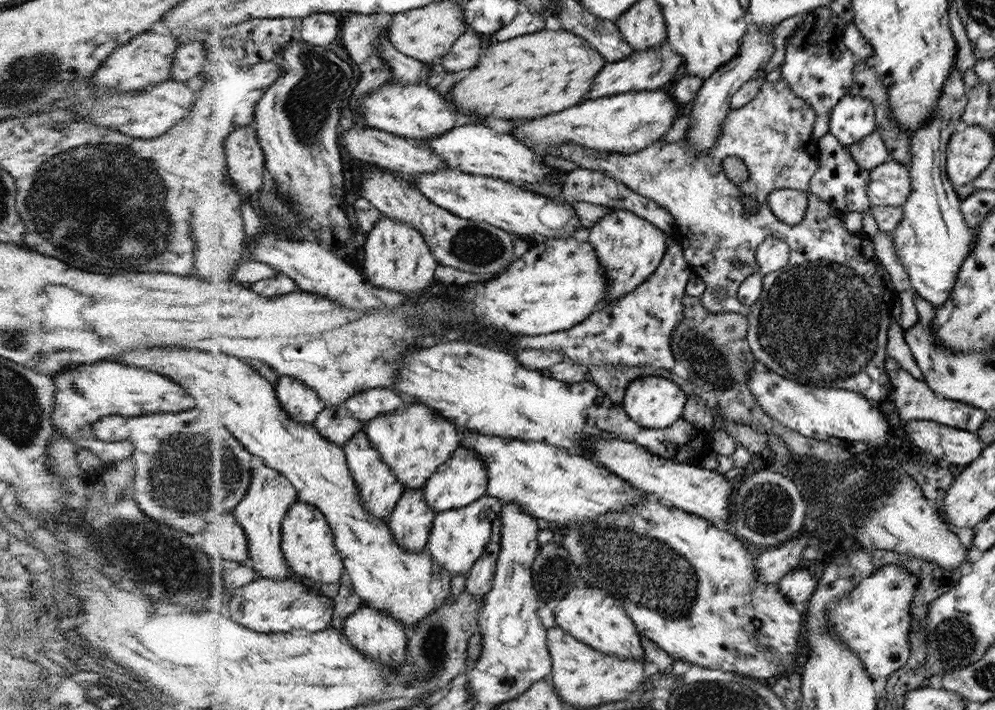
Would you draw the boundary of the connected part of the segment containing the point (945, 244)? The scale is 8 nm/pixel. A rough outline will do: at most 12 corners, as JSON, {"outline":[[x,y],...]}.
{"outline":[[958,66],[912,136],[892,231],[918,295],[947,304],[973,235],[947,174],[967,87]]}

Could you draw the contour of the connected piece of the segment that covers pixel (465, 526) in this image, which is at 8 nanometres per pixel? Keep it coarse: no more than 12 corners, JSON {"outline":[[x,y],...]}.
{"outline":[[503,504],[440,512],[426,550],[452,576],[486,552]]}

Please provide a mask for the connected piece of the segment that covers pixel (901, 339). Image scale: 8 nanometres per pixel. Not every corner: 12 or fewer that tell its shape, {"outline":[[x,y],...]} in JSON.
{"outline":[[896,320],[890,324],[887,349],[901,370],[923,381]]}

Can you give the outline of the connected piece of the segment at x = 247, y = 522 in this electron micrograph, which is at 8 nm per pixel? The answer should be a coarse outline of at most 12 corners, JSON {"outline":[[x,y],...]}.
{"outline":[[263,462],[235,514],[258,579],[290,578],[283,522],[299,491]]}

